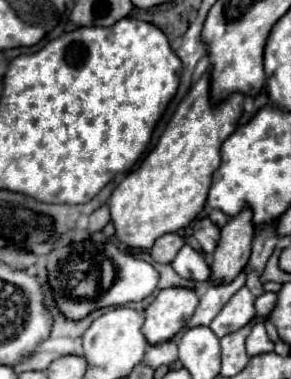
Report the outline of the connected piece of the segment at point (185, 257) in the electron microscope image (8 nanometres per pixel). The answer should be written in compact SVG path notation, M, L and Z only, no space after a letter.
M184 245L178 251L178 255L172 261L172 267L184 279L208 281L208 277L210 277L210 267L206 265L202 253L200 251L194 251L190 245Z

